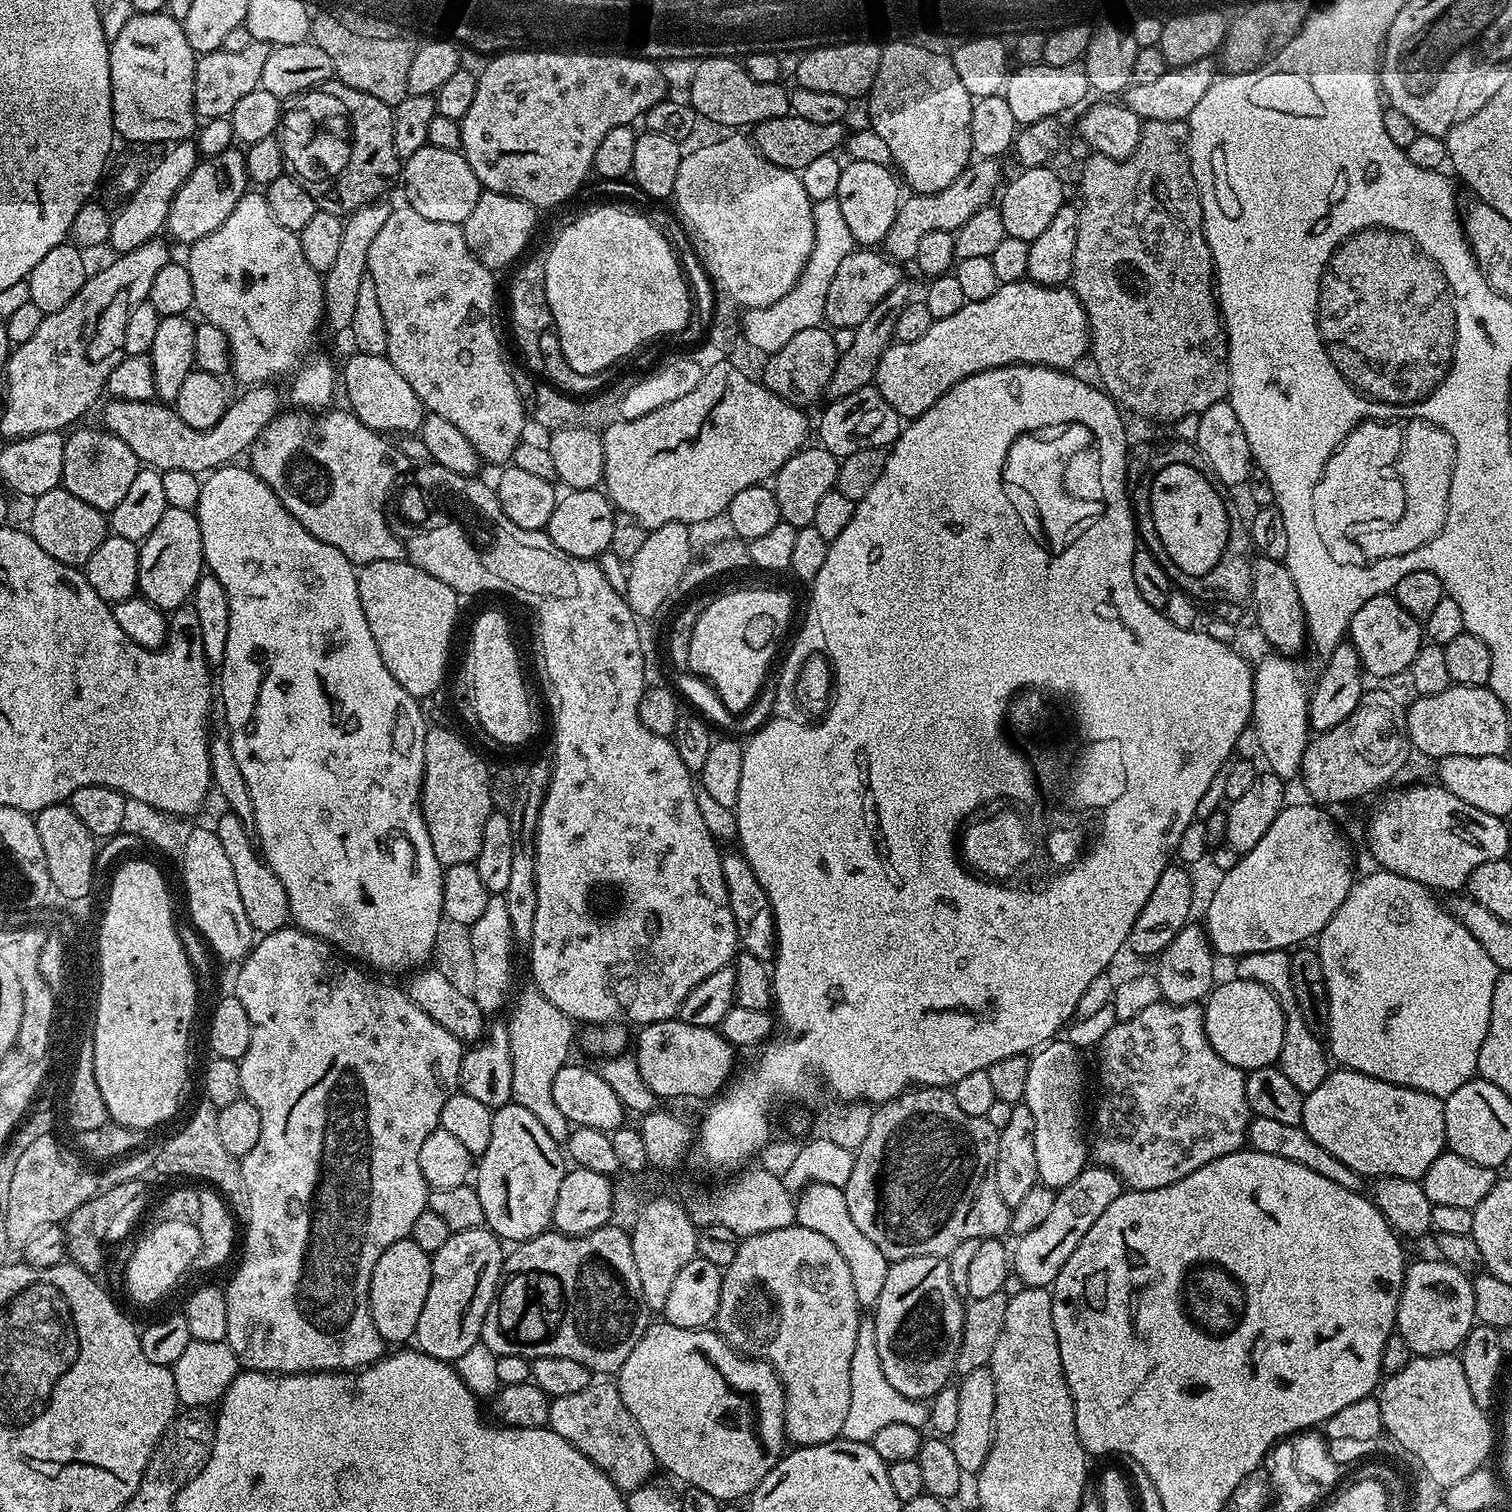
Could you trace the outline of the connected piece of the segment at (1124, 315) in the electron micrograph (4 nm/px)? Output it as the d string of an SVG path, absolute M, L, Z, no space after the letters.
M1150 120L1145 123L1138 150L1128 160L1115 160L1099 154L1084 164L1080 172L1080 204L1078 203L1078 226L1070 287L1088 315L1090 333L1090 360L1096 363L1099 383L1121 409L1129 408L1148 420L1184 420L1187 416L1199 417L1214 402L1228 395L1228 336L1224 333L1224 322L1220 319L1220 305L1216 302L1212 255L1204 233L1204 211L1200 191L1188 157L1188 125L1185 121L1162 122Z

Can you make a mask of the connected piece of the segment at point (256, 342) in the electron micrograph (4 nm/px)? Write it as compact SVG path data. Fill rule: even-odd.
M248 190L238 202L234 214L206 238L195 240L187 249L186 263L190 270L190 282L194 282L194 308L200 311L203 323L218 326L228 339L230 372L241 380L241 385L252 386L257 382L275 381L275 376L292 372L292 385L288 392L293 405L304 410L324 410L329 407L332 395L338 392L338 368L324 356L304 360L312 348L312 339L325 319L324 282L321 273L306 262L302 254L300 237L286 230L274 218L263 191Z

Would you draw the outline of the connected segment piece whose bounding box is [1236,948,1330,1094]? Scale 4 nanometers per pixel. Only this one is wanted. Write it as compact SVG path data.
M1285 949L1262 950L1261 953L1248 953L1237 959L1237 977L1242 980L1253 980L1266 985L1278 998L1284 1011L1284 1033L1282 1034L1282 1050L1278 1067L1294 1086L1302 1093L1313 1092L1322 1086L1330 1071L1330 1056L1322 1043L1321 1037L1312 1033L1310 1026L1302 1018L1302 1010L1298 1010L1298 1002L1294 1002L1294 986L1290 986L1290 955Z

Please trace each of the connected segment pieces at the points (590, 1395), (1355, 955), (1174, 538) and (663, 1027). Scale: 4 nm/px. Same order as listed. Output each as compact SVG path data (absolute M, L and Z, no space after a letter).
M593 1382L586 1386L586 1390L578 1390L578 1394L562 1394L555 1397L550 1406L547 1427L551 1428L554 1434L566 1438L566 1442L570 1442L570 1446L574 1446L574 1450L586 1454L586 1458L590 1458L590 1462L594 1462L594 1466L602 1469L610 1478L610 1482L614 1482L616 1487L625 1493L633 1492L635 1488L640 1488L655 1477L652 1475L656 1472L658 1457L650 1450L642 1430L638 1430L630 1410L626 1410L620 1397L620 1389L616 1387L615 1383Z
M1375 870L1369 876L1362 875L1353 883L1352 889L1346 894L1345 901L1334 911L1329 922L1318 935L1318 951L1322 970L1326 974L1326 986L1330 998L1330 1022L1326 1048L1337 1065L1348 1068L1352 1072L1361 1072L1370 1078L1385 1080L1398 1086L1406 1086L1414 1090L1422 1090L1426 1094L1434 1094L1446 1098L1458 1090L1466 1081L1477 1075L1478 1050L1482 1046L1482 1038L1486 1038L1486 1030L1490 1026L1490 1006L1494 998L1494 986L1498 969L1494 958L1486 950L1482 950L1482 942L1466 930L1460 921L1452 915L1447 907L1444 908L1435 900L1424 885L1414 882L1410 878L1402 878L1393 872Z
M1166 465L1158 469L1151 477L1152 483L1148 488L1150 492L1150 510L1153 512L1154 525L1163 549L1170 554L1174 565L1188 575L1202 576L1213 570L1215 563L1222 557L1226 548L1230 512L1224 505L1224 496L1216 490L1206 478L1188 465Z
M673 1018L643 1025L639 1032L640 1037L637 1040L635 1037L634 1040L634 1059L638 1074L642 1074L642 1082L650 1086L656 1097L697 1096L698 1099L707 1101L724 1091L733 1075L732 1067L736 1064L738 1052L726 1042L719 1030L690 1026Z

